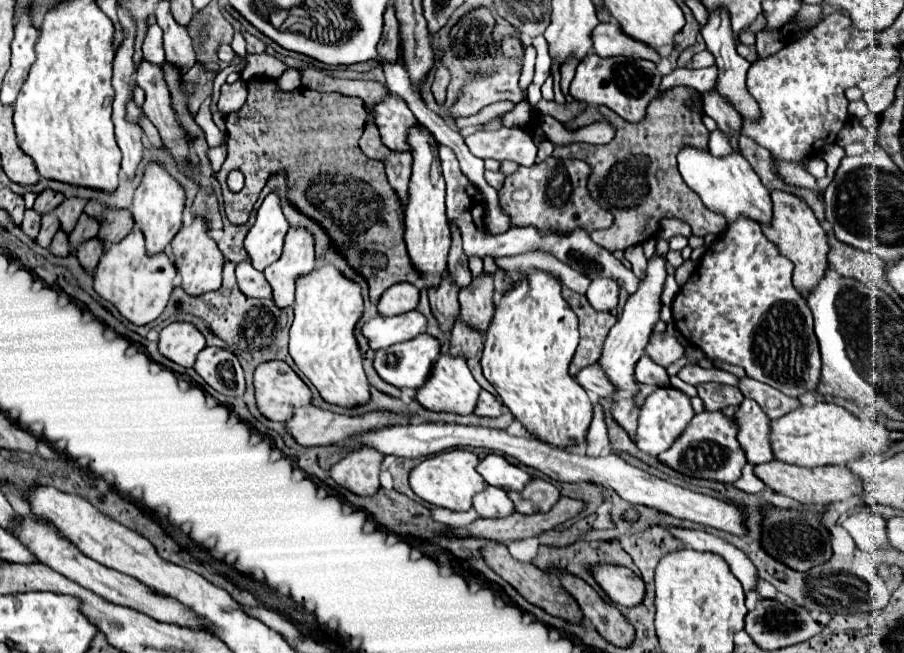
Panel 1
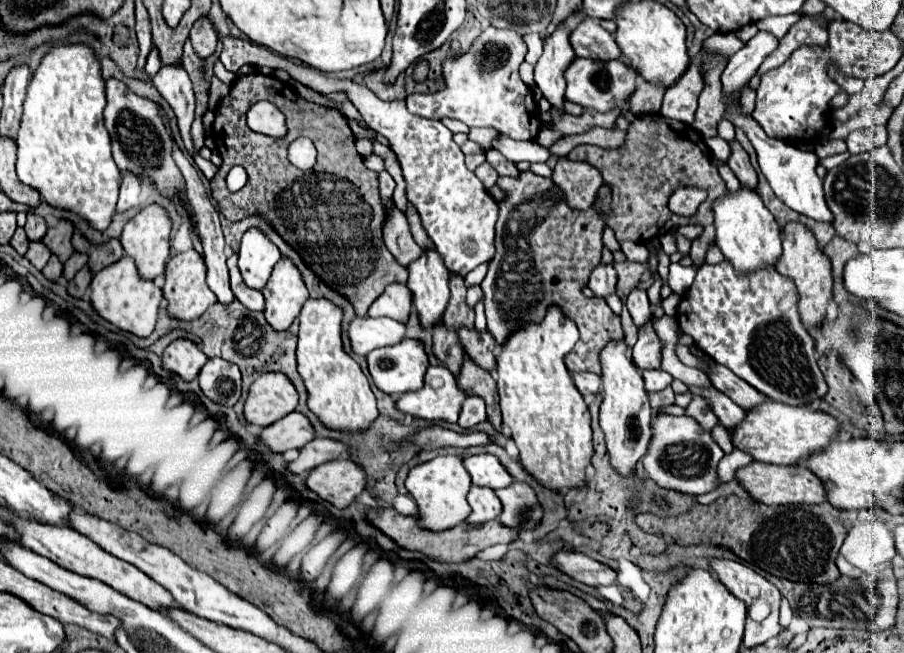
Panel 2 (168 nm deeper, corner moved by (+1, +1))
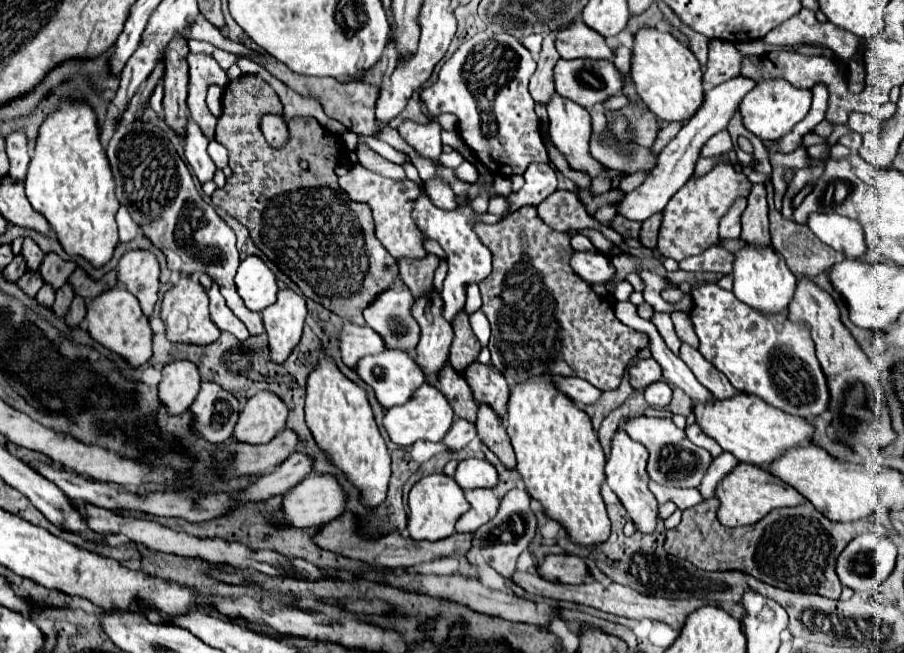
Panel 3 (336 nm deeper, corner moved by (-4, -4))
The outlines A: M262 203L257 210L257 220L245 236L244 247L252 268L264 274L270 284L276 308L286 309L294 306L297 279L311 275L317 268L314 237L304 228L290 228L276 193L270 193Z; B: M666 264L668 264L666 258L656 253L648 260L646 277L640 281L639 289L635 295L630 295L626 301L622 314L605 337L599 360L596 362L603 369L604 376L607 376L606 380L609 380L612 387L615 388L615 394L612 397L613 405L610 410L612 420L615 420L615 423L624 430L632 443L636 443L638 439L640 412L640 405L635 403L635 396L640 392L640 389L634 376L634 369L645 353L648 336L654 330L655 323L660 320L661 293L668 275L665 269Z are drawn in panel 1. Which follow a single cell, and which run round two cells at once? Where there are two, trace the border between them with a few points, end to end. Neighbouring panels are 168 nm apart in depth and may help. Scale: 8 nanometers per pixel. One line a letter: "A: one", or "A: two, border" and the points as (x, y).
A: two, border (290, 228), (283, 238), (283, 247), (278, 259), (261, 272)
B: one

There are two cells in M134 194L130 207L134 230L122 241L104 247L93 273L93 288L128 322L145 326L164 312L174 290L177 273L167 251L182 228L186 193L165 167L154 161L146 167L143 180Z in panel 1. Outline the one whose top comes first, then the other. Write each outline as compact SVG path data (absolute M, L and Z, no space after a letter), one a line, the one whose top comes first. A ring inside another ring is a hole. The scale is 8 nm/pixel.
M154 161L146 167L143 180L134 194L130 207L131 216L134 229L141 231L144 236L147 254L155 256L167 252L171 241L182 228L182 214L186 208L186 193L183 187L166 172L162 164Z
M134 229L122 241L104 247L93 273L93 288L103 300L117 308L128 322L134 326L145 326L164 312L174 290L175 276L176 269L168 253L149 256L142 232Z

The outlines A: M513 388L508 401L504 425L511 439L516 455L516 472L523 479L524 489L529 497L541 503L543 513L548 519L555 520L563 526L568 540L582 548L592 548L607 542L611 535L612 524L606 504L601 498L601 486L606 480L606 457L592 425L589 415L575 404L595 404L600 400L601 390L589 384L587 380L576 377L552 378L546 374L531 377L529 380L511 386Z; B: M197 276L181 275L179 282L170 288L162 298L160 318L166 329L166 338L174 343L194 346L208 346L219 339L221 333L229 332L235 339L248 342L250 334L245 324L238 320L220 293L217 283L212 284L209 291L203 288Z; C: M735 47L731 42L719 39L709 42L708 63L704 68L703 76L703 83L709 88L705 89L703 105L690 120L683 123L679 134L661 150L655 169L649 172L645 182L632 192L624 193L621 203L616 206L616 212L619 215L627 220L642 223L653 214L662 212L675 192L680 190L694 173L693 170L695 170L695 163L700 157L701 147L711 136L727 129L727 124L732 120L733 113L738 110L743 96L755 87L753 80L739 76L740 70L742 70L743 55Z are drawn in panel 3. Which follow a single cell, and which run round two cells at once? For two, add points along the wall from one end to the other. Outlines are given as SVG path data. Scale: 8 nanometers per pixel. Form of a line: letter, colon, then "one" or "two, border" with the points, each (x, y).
A: two, border (553, 378), (551, 381), (554, 387), (563, 392), (574, 404)
B: two, border (208, 291), (209, 317), (221, 332)
C: two, border (738, 76), (723, 81), (708, 86)

